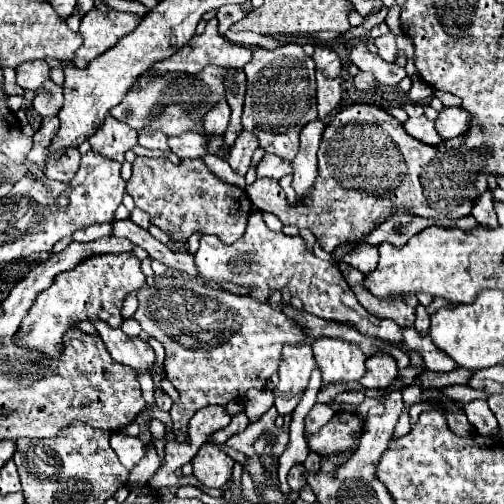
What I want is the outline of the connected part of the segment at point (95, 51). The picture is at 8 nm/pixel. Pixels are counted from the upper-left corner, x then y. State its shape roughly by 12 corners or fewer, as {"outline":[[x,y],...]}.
{"outline":[[98,12],[80,22],[82,46],[72,64],[90,60],[130,34],[140,16]]}

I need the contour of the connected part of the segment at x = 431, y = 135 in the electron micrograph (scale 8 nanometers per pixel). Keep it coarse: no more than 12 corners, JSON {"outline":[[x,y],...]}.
{"outline":[[408,118],[404,130],[424,144],[438,146],[442,138],[434,120]]}

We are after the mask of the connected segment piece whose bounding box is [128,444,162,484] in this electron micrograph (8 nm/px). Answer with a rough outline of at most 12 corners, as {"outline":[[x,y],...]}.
{"outline":[[152,444],[132,468],[128,484],[148,482],[162,460]]}

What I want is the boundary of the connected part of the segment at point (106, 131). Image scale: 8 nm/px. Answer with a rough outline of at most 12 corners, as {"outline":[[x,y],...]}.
{"outline":[[106,116],[90,136],[94,152],[124,162],[138,132]]}

